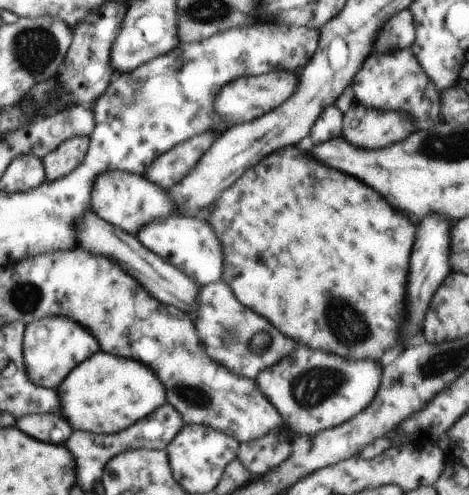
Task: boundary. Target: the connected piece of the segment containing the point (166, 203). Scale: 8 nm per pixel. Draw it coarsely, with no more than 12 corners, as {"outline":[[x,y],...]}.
{"outline":[[100,173],[92,210],[136,235],[178,214],[144,175]]}

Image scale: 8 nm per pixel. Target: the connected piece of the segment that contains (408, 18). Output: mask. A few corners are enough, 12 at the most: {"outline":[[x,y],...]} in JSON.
{"outline":[[409,8],[390,17],[374,51],[398,51],[414,44]]}

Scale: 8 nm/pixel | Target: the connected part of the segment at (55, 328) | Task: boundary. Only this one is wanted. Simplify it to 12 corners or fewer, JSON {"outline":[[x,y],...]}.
{"outline":[[62,316],[26,324],[24,366],[35,385],[57,389],[100,350]]}

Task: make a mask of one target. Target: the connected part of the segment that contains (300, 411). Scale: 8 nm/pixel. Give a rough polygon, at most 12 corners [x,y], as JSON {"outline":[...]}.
{"outline":[[298,346],[255,381],[296,435],[374,400],[382,371]]}

